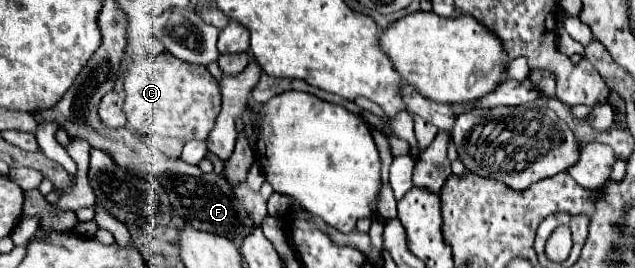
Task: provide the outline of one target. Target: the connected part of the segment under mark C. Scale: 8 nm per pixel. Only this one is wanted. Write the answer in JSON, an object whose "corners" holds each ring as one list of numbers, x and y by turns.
{"corners":[[169,53,153,59,133,59,125,75,125,95,123,113,129,125,141,133,177,137,183,143,191,139,205,141,221,111,221,91,207,67,175,59]]}

